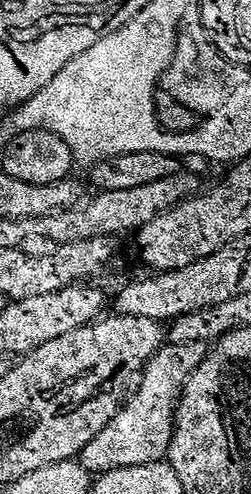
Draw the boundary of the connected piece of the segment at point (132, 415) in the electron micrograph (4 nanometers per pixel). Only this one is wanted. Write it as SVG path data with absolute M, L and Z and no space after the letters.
M169 343L158 351L140 376L141 388L132 392L131 398L105 426L103 433L83 448L79 462L91 473L104 473L114 467L146 467L148 463L162 462L168 456L173 440L173 421L181 392L185 390L186 381L197 372L197 366L205 362L205 351L207 347L204 343Z

